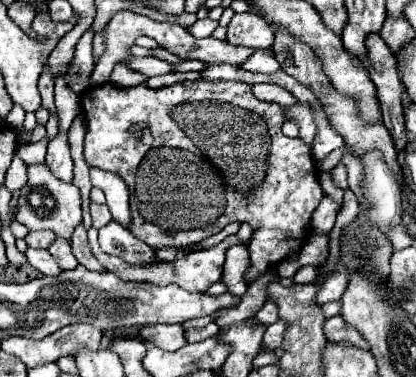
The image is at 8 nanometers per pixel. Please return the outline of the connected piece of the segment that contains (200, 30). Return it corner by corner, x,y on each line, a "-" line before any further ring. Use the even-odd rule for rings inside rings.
206,17
206,19
202,19
202,21
196,21
196,23
190,27
190,33
192,33
194,37
208,37
208,35
214,33
216,27
218,27
218,23

